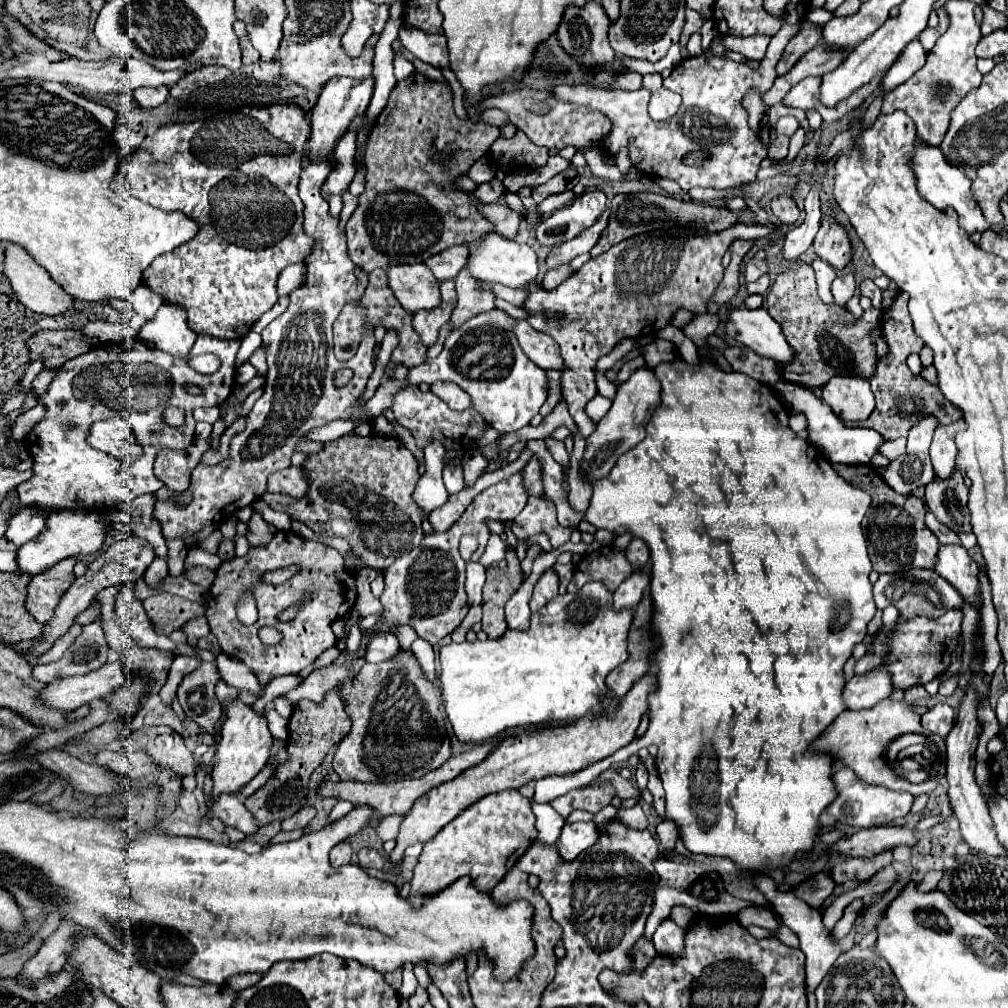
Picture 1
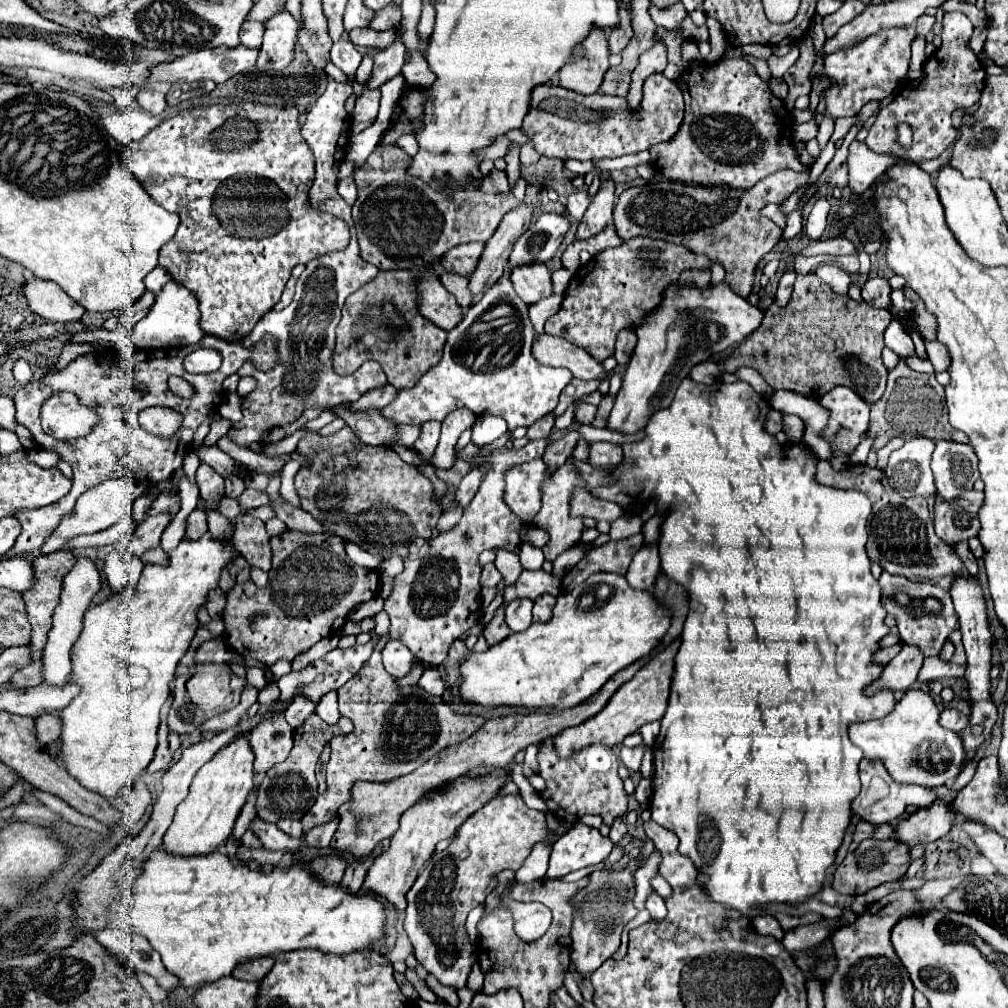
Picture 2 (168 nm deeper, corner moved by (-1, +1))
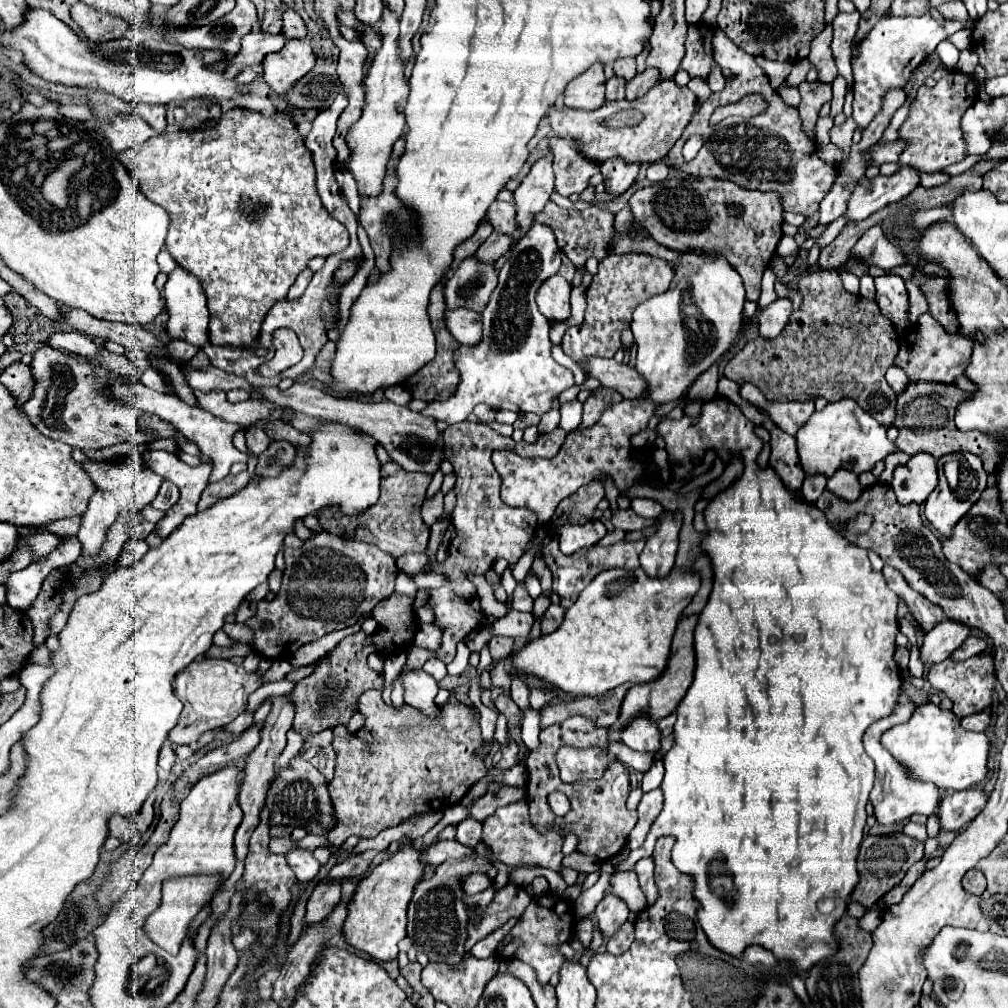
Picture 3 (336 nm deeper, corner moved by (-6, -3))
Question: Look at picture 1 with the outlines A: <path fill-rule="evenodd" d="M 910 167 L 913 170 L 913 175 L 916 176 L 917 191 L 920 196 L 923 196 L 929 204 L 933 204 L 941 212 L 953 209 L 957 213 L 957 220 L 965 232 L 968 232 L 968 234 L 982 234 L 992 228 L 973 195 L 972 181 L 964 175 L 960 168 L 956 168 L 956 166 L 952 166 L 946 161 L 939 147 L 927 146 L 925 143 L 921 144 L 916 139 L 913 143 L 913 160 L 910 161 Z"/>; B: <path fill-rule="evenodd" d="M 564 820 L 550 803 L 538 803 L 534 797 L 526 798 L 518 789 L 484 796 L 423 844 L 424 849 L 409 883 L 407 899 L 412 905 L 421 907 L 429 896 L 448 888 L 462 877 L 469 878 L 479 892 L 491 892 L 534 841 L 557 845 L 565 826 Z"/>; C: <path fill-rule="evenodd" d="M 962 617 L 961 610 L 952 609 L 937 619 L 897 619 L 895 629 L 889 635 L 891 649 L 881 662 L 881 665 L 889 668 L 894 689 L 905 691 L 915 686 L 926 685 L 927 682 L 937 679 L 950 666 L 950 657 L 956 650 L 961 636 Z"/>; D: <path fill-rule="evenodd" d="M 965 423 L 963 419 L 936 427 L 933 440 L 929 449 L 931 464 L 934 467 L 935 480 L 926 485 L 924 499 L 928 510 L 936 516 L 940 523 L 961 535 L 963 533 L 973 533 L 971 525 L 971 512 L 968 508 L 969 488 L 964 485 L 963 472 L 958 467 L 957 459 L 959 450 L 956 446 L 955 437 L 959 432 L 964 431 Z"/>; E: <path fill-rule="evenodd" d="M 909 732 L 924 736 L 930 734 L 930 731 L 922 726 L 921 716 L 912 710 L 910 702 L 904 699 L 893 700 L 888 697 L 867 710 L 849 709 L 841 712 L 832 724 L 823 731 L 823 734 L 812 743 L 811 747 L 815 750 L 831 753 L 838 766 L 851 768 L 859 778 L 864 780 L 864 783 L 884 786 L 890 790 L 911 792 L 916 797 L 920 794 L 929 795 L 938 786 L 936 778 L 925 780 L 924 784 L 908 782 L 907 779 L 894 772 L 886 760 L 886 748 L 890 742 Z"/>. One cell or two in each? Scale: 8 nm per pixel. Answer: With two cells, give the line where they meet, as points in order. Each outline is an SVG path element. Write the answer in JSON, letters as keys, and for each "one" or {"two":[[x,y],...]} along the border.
{"A":"one","B":{"two":[[529,798],[529,805],[535,817],[536,840]]},"C":"one","D":{"two":[[961,472],[956,471],[947,479],[935,477]]},"E":"one"}

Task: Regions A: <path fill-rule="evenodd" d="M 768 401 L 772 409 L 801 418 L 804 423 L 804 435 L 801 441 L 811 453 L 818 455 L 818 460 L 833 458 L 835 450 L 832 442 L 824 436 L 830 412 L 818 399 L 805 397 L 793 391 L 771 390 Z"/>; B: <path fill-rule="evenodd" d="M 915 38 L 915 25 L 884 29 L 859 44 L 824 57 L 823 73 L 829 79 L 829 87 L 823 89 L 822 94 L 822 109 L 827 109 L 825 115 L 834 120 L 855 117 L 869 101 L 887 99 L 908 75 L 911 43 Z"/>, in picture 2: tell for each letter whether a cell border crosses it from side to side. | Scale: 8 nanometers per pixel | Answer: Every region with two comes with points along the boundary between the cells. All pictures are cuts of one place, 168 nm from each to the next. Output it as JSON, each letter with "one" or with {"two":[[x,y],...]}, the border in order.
{"A":"one","B":"one"}

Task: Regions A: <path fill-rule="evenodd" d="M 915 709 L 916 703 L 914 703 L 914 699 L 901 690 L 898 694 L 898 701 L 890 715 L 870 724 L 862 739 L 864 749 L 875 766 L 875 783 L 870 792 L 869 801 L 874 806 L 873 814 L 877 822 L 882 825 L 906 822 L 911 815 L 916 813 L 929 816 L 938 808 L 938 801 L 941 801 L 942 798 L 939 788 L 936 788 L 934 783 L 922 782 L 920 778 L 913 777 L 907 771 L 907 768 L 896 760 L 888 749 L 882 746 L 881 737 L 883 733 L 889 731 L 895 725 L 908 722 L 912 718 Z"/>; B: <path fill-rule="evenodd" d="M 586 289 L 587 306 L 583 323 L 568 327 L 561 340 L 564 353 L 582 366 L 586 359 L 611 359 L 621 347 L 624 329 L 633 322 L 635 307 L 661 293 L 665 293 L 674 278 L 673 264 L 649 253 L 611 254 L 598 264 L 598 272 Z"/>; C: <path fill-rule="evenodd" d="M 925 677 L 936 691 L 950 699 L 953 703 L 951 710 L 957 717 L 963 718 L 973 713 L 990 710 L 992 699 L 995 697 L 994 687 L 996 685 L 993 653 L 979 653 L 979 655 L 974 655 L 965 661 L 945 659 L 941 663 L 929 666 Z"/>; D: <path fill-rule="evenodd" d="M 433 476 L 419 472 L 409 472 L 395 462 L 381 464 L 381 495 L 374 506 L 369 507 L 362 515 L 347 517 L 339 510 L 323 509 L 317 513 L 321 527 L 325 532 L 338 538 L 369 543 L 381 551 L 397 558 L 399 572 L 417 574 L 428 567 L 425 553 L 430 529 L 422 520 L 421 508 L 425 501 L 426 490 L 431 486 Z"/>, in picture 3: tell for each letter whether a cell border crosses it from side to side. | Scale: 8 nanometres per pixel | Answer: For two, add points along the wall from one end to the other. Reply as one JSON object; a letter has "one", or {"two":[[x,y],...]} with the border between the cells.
{"A":"one","B":"one","C":"one","D":{"two":[[424,552],[408,552],[401,554],[397,558]]}}

